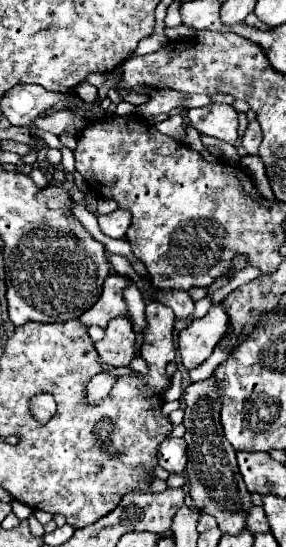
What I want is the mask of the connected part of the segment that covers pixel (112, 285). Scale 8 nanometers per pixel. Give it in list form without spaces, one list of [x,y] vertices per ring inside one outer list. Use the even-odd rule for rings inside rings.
[[[120,274],[108,276],[98,302],[78,318],[82,322],[82,326],[86,326],[86,328],[104,326],[108,320],[112,320],[116,316],[128,316],[126,304],[122,300],[122,290],[126,288],[126,284],[128,284],[126,276],[120,276]]]

